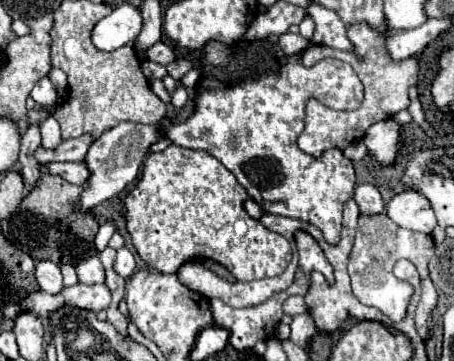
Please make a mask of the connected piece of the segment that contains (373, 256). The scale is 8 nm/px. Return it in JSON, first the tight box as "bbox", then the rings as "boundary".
{"bbox":[348,213,438,339],"boundary":[[[384,213],[370,215],[370,217],[360,215],[358,229],[356,229],[356,243],[350,253],[350,263],[348,263],[348,273],[352,279],[352,293],[358,297],[360,303],[380,309],[392,321],[400,321],[406,315],[406,307],[412,297],[412,287],[407,282],[398,281],[396,277],[392,277],[392,265],[398,259],[412,261],[420,273],[420,283],[422,283],[422,293],[424,293],[424,297],[420,297],[420,303],[416,307],[414,323],[416,323],[418,335],[422,339],[426,339],[428,327],[430,327],[428,317],[430,317],[432,309],[436,307],[436,297],[438,297],[436,287],[432,285],[432,279],[428,275],[428,263],[432,257],[434,257],[434,241],[430,235],[400,229]]]}

